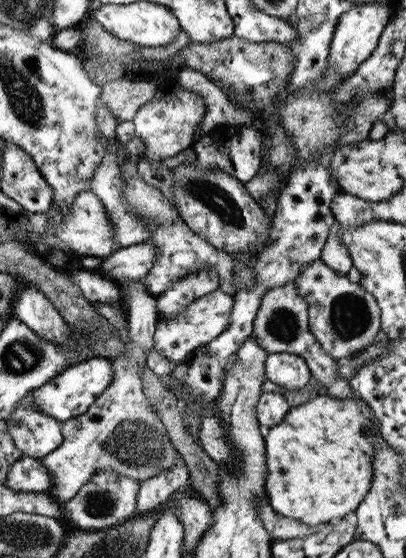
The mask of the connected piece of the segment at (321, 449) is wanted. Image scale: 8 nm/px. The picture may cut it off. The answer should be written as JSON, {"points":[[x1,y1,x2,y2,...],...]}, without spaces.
{"points":[[318,395,292,407,280,424,264,433,268,453,266,491,270,506,278,515,298,520,316,528,355,512,370,492,372,483,372,456,377,440,368,436,368,428,379,430,380,423,364,399,336,398]]}

